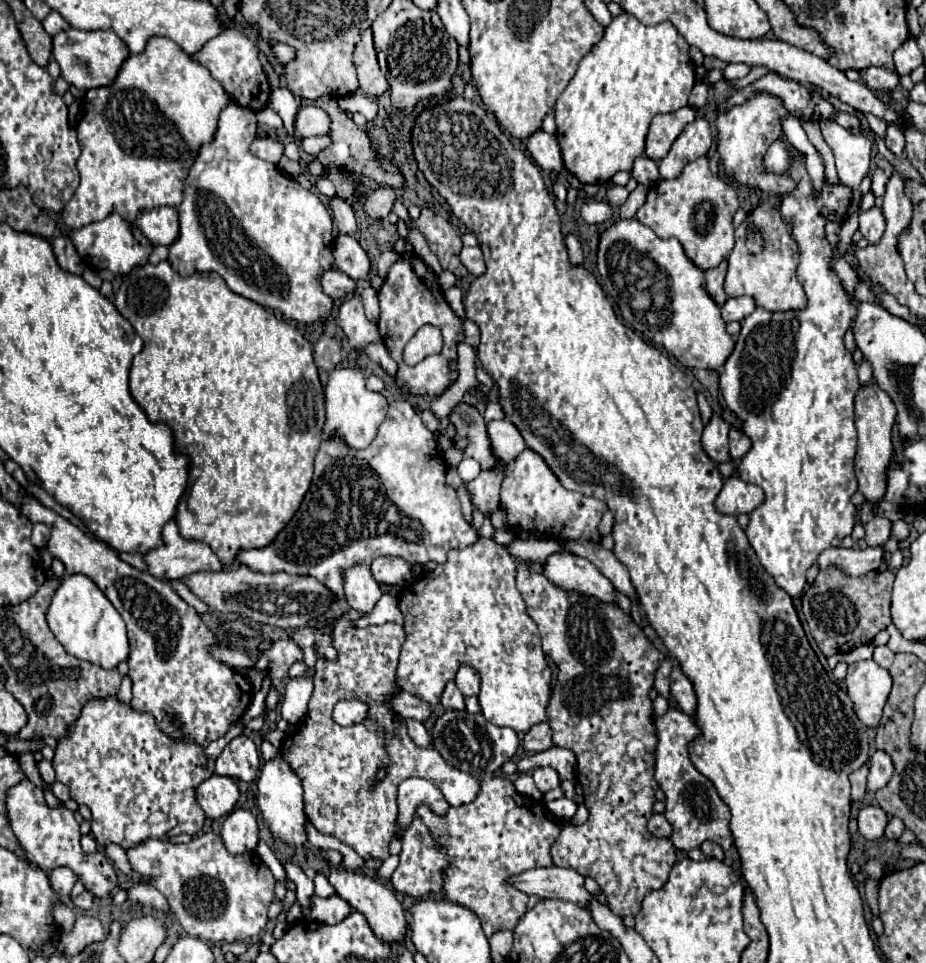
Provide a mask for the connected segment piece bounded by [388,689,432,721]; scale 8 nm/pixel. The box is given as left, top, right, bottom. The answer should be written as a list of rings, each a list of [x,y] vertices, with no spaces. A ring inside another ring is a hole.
[[[396,691],[396,695],[392,695],[392,699],[388,699],[388,707],[392,707],[400,717],[412,717],[418,721],[424,721],[432,715],[432,707],[420,699],[416,699],[414,695],[406,693],[406,691]]]

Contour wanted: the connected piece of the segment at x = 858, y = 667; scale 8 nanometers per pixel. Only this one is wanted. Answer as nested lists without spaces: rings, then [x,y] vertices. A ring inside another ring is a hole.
[[[858,661],[848,667],[848,675],[844,679],[848,697],[854,703],[854,711],[858,719],[876,729],[882,719],[882,707],[890,695],[892,679],[886,669],[870,661]]]

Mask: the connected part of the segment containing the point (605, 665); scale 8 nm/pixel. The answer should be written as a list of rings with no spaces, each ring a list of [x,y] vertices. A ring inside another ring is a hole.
[[[518,565],[516,585],[522,599],[526,601],[528,615],[540,629],[544,653],[558,667],[558,679],[548,705],[548,723],[554,745],[576,753],[576,781],[584,791],[584,805],[590,811],[584,825],[566,825],[562,829],[550,851],[554,865],[572,867],[580,875],[592,877],[604,891],[608,907],[614,915],[636,915],[640,911],[642,899],[668,881],[670,869],[676,863],[676,847],[672,841],[658,839],[646,829],[648,817],[652,815],[652,805],[656,803],[654,791],[658,789],[654,781],[654,707],[648,693],[654,685],[654,673],[664,655],[646,639],[642,629],[616,603],[608,605],[582,593],[564,591],[550,583],[542,573],[528,569],[528,565]],[[632,739],[640,739],[646,745],[646,753],[638,759],[632,759],[626,753],[626,745]]]

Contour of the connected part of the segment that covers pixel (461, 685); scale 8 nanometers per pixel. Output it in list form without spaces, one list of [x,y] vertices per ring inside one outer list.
[[[466,665],[460,667],[456,675],[456,685],[464,693],[464,697],[472,697],[480,693],[480,677],[472,667],[466,667]]]

